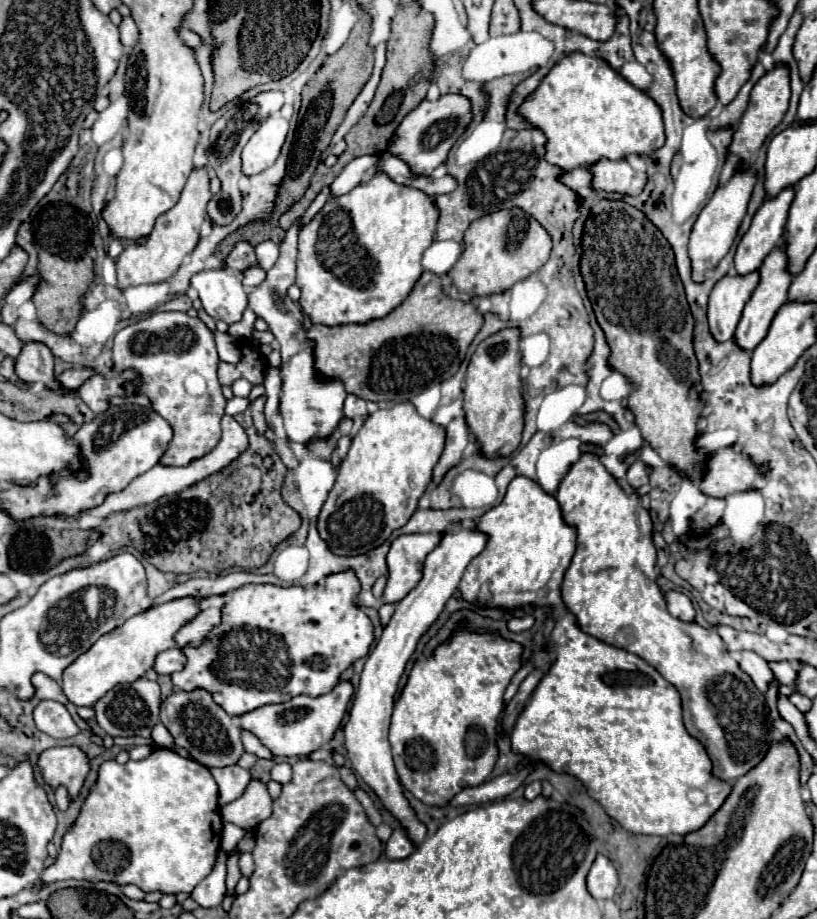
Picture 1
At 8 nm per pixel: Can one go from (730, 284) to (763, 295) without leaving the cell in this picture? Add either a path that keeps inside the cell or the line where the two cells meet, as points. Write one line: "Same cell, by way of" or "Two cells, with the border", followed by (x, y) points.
Two cells, with the border (734, 338), (743, 309), (759, 284), (759, 270)

